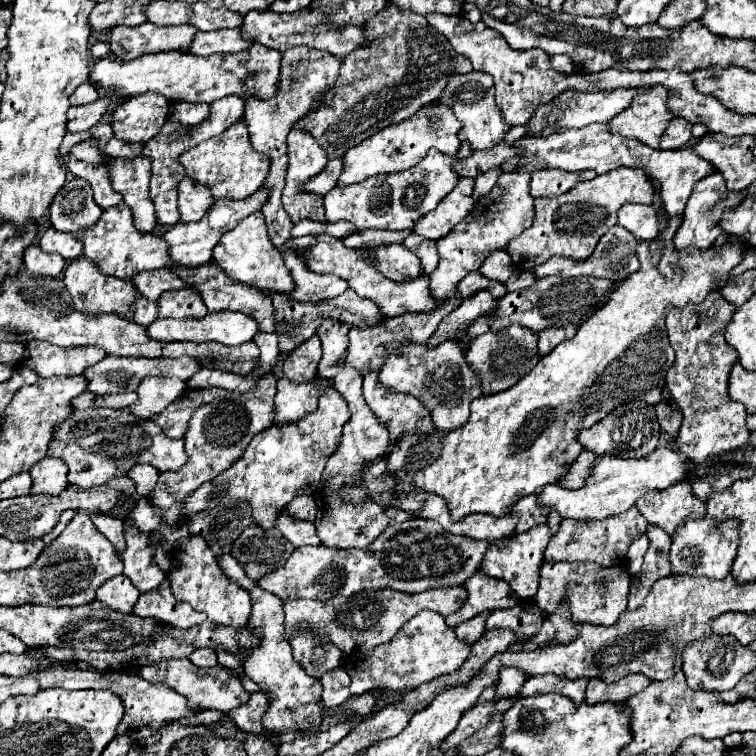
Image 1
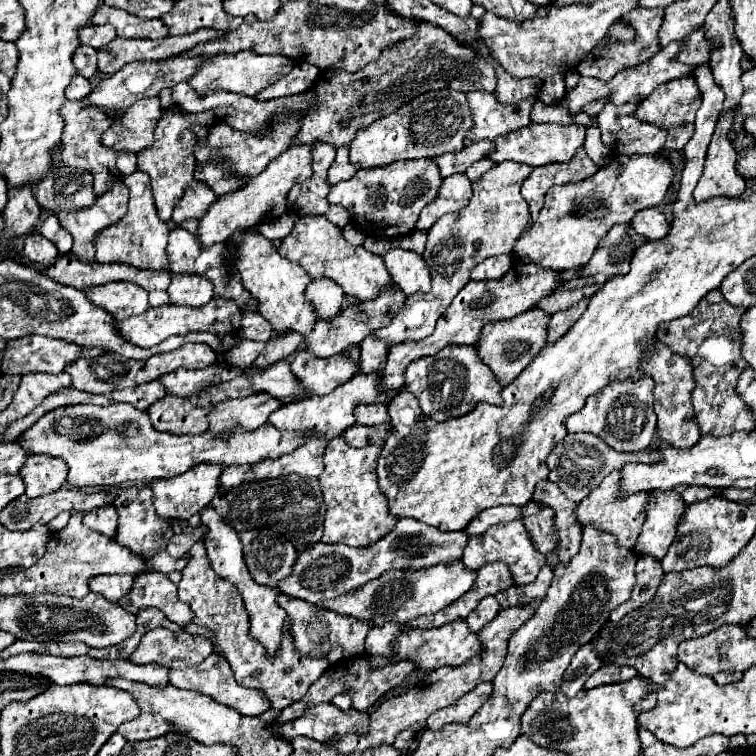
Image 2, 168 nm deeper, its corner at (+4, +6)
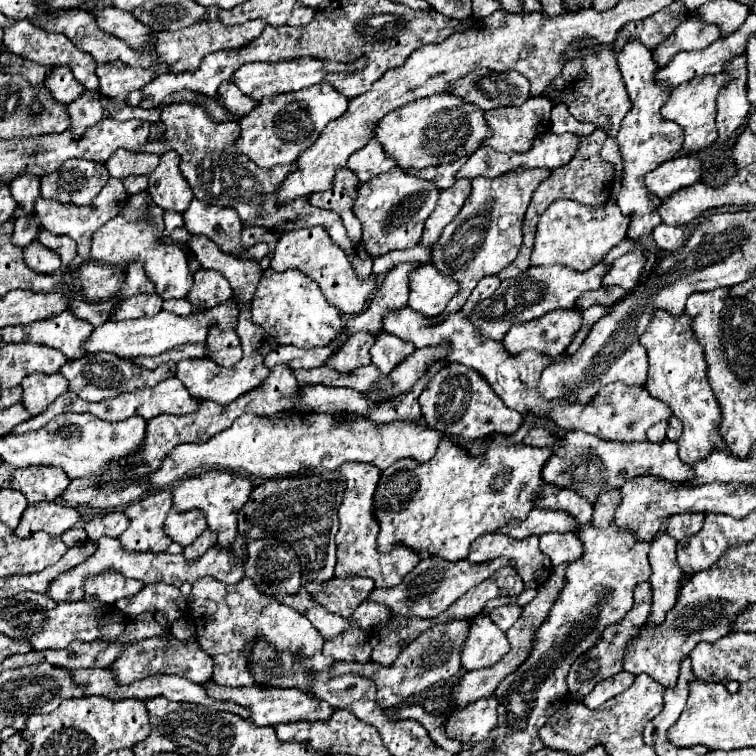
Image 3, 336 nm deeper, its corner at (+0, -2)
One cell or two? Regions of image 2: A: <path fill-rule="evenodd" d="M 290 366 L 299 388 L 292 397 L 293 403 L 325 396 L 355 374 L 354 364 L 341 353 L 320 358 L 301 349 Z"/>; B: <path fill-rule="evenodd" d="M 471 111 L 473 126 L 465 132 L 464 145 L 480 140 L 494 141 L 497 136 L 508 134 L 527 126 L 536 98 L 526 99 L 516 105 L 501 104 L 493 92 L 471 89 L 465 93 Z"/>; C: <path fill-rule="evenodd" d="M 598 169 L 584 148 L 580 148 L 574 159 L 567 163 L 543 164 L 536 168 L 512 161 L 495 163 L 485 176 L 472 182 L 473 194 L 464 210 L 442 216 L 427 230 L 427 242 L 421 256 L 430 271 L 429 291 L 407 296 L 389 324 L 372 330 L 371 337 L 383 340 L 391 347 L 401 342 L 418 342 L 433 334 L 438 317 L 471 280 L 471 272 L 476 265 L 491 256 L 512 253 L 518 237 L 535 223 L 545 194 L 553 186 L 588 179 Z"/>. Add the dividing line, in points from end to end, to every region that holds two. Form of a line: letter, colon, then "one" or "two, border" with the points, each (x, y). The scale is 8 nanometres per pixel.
A: one
B: one
C: two, border (533, 168), (520, 186), (520, 194), (531, 215), (527, 228)

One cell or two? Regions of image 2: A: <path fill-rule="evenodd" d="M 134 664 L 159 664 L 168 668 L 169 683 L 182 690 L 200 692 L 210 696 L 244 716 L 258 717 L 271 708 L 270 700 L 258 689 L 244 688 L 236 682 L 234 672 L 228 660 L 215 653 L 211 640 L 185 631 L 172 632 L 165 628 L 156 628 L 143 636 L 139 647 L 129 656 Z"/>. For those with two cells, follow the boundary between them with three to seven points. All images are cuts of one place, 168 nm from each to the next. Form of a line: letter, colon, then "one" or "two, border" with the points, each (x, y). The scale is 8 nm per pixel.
A: two, border (214, 653), (189, 667), (168, 668)

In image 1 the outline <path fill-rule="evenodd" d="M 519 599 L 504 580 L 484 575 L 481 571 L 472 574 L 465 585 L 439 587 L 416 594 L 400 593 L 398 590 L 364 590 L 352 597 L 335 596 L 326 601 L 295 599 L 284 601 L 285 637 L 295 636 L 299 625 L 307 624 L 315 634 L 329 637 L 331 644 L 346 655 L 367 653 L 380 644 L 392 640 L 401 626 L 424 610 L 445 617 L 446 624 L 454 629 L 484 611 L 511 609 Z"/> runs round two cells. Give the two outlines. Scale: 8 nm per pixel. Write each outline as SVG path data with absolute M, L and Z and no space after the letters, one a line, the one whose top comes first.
M481 571L472 574L465 583L468 596L460 610L445 616L445 621L450 628L471 620L484 611L496 611L499 609L511 609L516 606L519 599L510 585L504 580L484 575Z
M465 585L439 587L416 594L400 593L398 590L364 590L352 597L335 596L326 601L295 599L284 601L285 637L295 636L299 625L307 624L315 634L329 637L331 644L346 655L367 653L380 644L392 640L401 626L424 610L448 616L460 610L468 596Z

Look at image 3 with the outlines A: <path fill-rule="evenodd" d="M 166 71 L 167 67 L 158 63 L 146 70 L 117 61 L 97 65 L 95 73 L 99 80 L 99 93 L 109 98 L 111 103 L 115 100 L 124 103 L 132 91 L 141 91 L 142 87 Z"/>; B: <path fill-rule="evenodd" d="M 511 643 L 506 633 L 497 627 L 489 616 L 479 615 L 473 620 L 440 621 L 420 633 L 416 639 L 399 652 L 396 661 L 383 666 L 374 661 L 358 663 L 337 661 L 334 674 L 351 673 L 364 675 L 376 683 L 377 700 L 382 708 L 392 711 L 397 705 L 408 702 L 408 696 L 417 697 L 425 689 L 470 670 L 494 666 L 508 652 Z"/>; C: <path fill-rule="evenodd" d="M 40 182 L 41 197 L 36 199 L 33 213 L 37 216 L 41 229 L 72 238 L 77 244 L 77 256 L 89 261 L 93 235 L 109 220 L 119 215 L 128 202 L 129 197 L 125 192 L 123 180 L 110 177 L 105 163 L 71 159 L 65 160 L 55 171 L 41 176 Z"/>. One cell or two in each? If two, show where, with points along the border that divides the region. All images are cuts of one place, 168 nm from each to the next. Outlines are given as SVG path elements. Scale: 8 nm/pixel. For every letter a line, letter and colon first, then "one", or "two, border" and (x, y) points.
A: one
B: two, border (472, 620), (469, 632), (461, 648), (460, 663), (463, 671)
C: two, border (111, 177), (97, 194), (84, 205), (75, 205), (57, 199), (41, 197)

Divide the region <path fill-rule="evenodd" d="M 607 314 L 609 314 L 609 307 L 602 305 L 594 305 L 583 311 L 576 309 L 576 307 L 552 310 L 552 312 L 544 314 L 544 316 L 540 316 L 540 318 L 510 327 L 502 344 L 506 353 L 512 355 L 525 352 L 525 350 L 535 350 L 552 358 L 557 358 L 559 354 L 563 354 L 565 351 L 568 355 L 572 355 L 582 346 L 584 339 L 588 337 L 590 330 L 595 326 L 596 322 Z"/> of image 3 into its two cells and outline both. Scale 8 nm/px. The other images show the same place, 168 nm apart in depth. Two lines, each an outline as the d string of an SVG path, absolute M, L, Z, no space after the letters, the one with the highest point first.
M592 306L583 310L583 323L579 332L576 333L569 347L566 349L568 355L572 355L578 351L578 348L584 343L584 339L588 337L590 330L595 326L601 317L609 314L609 307L607 306Z
M576 307L552 310L552 312L548 312L544 316L540 316L540 318L510 327L502 344L506 353L512 355L525 352L525 350L535 350L552 358L557 358L559 354L563 354L569 347L576 333L580 331L582 323L583 311L576 309Z

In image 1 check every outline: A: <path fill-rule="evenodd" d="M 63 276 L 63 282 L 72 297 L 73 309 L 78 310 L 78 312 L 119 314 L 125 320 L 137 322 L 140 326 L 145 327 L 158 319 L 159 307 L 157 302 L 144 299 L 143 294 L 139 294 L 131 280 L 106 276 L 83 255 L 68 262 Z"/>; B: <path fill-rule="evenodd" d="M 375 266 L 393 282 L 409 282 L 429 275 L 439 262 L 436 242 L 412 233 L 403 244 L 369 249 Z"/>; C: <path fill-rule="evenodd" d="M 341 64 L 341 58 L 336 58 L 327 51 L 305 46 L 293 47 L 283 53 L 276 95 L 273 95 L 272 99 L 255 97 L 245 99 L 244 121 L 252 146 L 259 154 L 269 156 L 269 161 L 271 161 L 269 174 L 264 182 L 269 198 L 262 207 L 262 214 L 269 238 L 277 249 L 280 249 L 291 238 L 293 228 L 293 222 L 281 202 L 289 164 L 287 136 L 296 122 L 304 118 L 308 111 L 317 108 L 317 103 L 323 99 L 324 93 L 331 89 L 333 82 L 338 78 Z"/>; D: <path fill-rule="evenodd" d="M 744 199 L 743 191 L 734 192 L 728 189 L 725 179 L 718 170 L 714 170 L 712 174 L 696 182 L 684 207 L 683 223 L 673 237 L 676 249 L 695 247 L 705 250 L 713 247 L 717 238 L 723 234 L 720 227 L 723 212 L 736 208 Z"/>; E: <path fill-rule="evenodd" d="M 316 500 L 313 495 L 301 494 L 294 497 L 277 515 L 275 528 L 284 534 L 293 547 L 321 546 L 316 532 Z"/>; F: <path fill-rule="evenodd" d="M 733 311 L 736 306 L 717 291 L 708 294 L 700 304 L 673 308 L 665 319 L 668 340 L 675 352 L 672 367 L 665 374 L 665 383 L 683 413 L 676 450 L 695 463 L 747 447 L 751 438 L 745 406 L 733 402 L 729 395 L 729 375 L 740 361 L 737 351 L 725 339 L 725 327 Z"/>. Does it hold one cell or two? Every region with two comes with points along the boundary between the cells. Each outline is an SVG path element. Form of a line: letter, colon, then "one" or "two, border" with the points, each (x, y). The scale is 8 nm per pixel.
A: two, border (139, 294), (132, 305), (133, 320)
B: two, border (402, 244), (419, 258), (422, 271), (425, 274)
C: one
D: one
E: two, border (281, 513), (290, 514), (295, 518), (312, 523)
F: one

